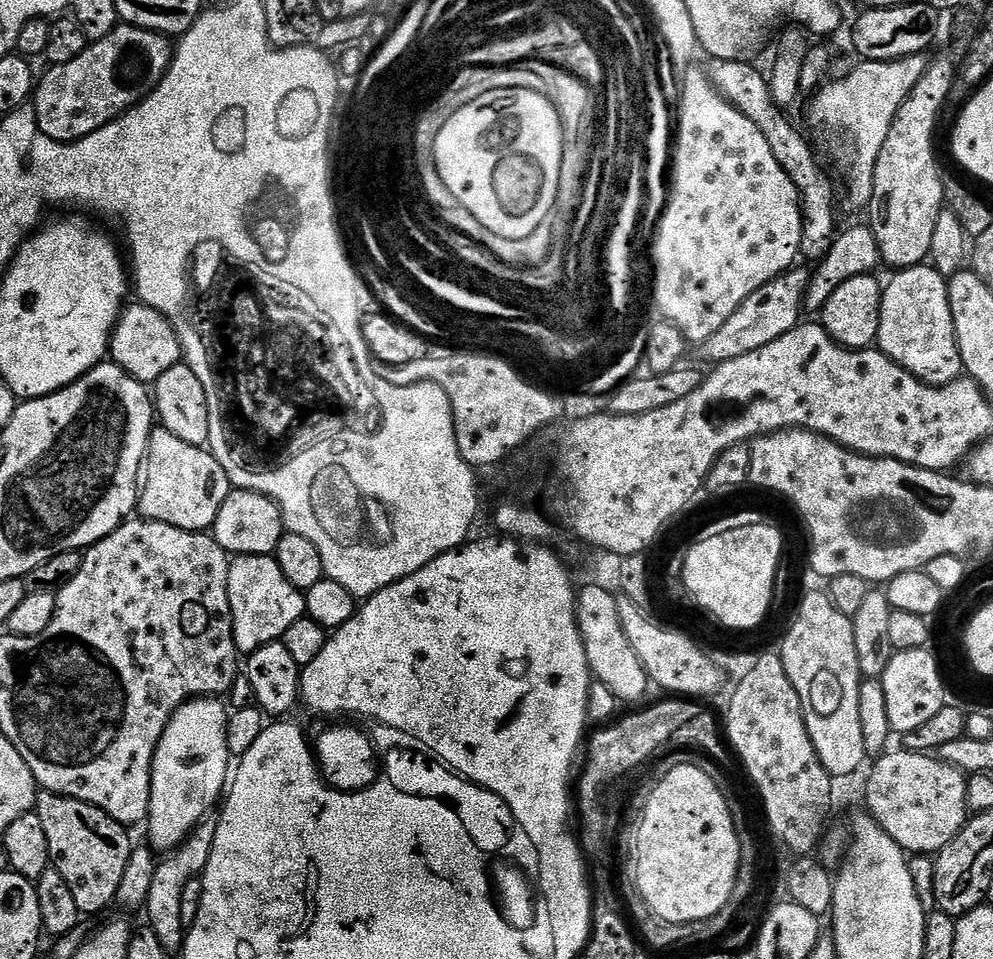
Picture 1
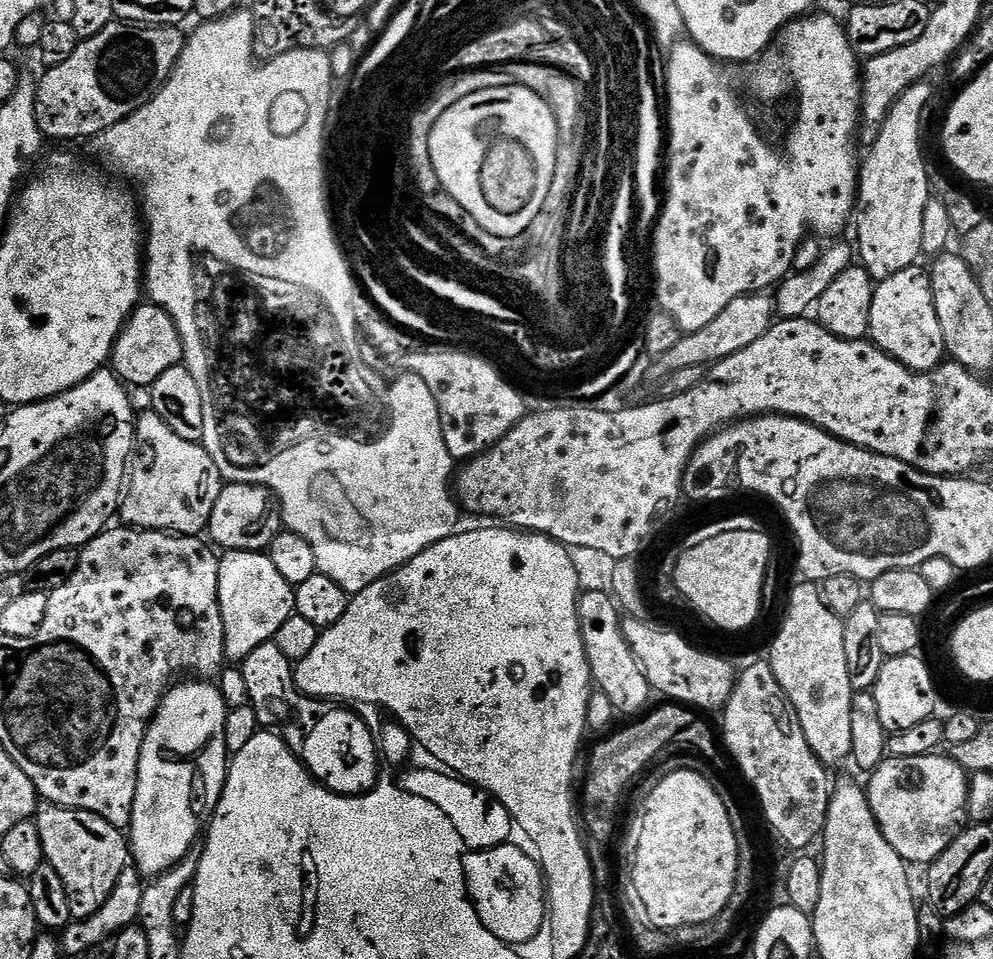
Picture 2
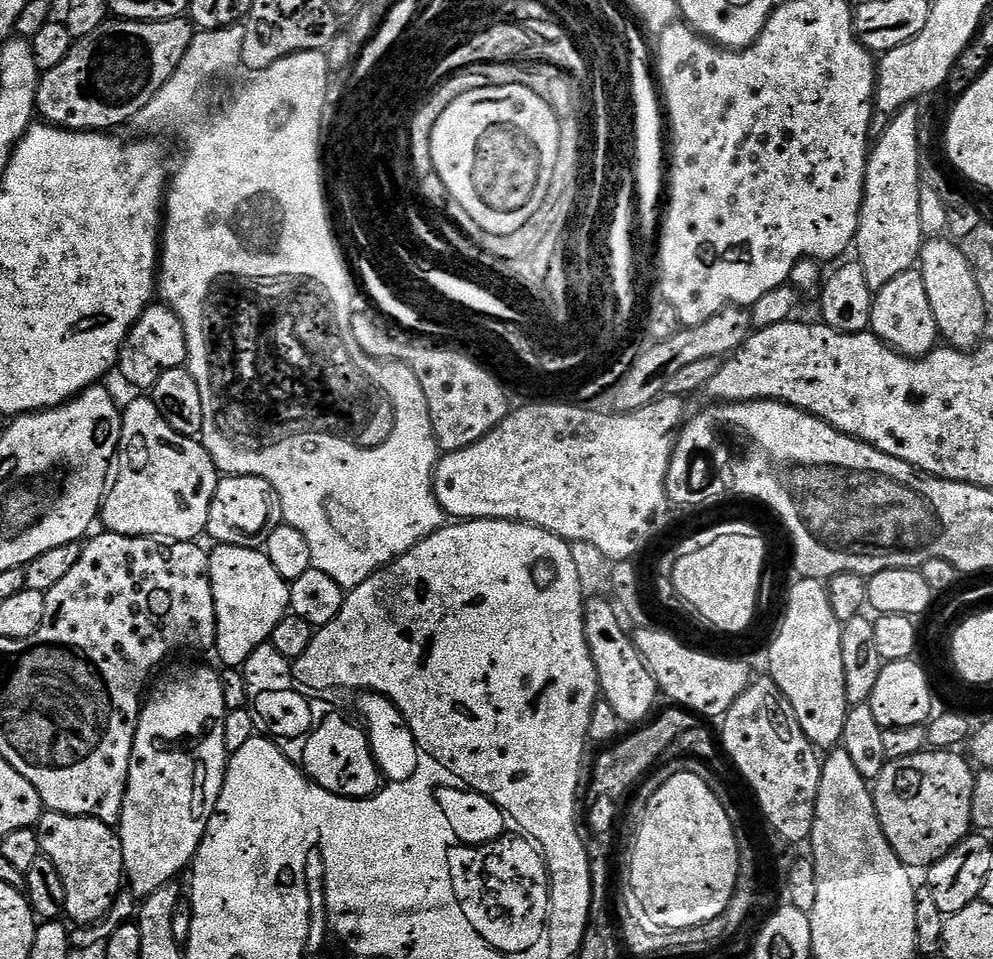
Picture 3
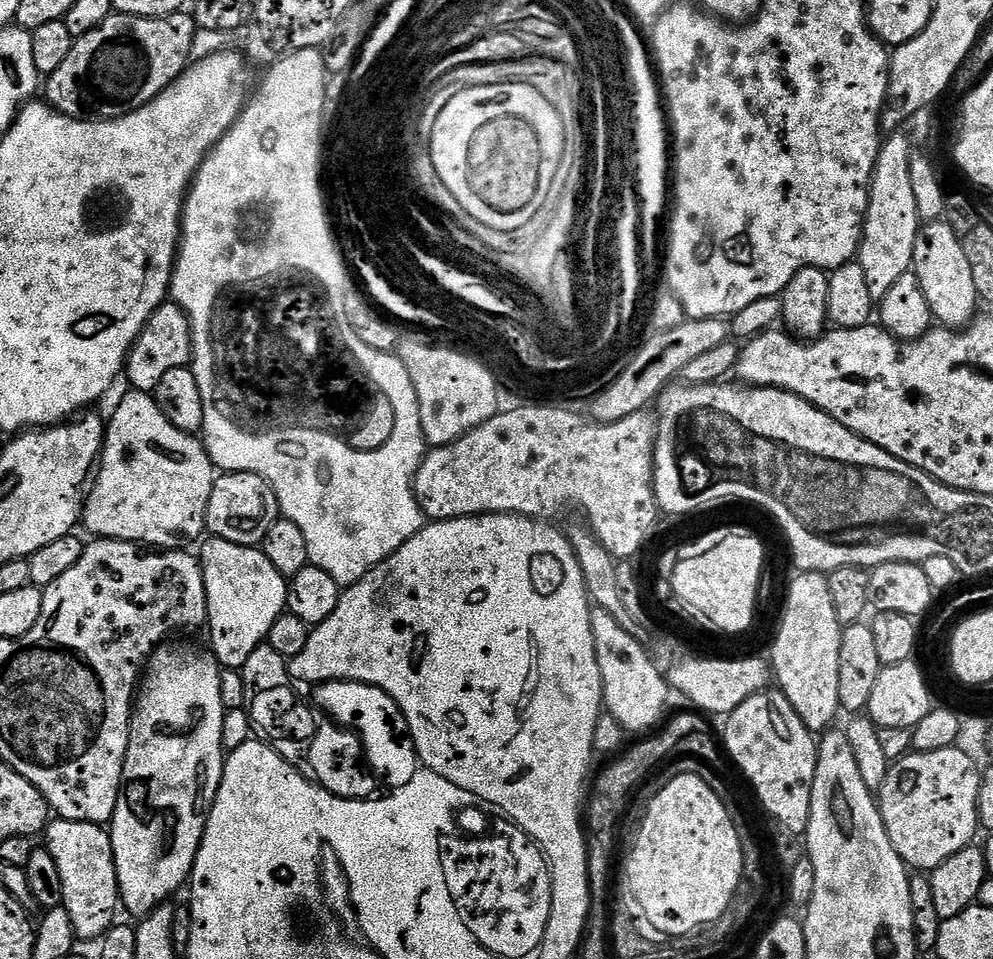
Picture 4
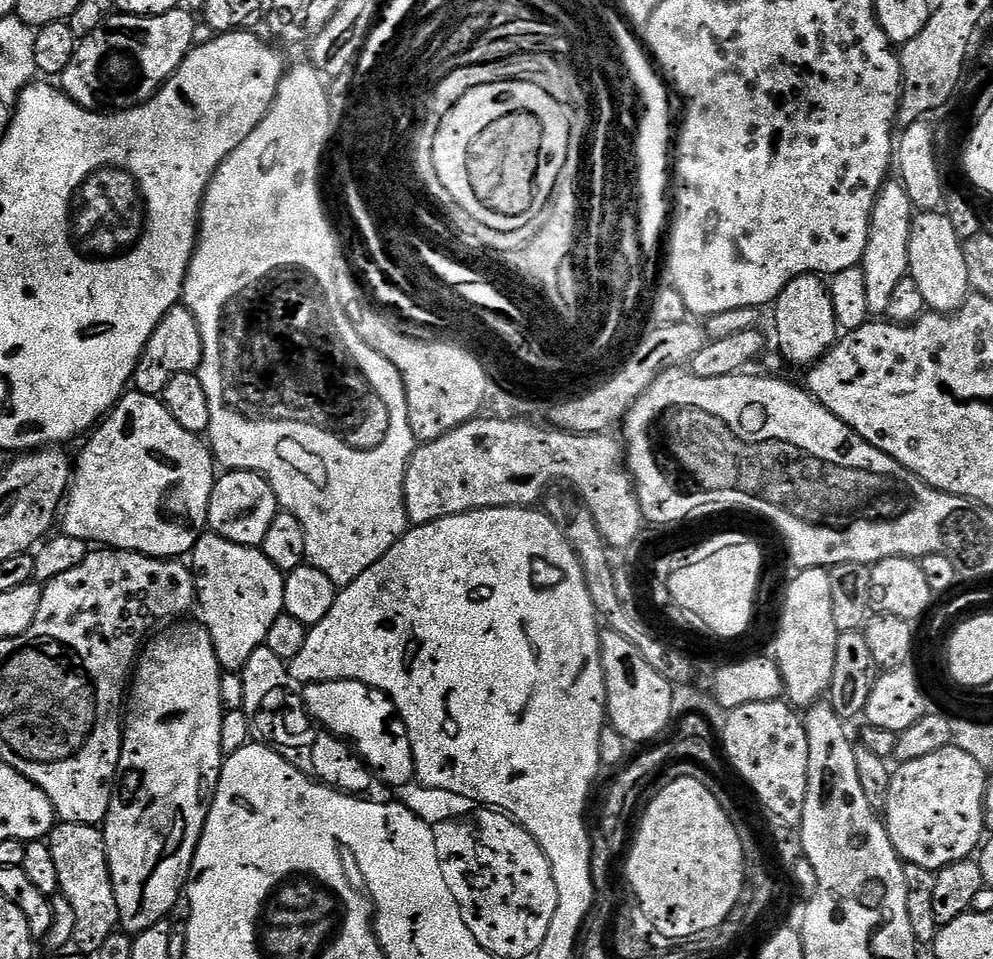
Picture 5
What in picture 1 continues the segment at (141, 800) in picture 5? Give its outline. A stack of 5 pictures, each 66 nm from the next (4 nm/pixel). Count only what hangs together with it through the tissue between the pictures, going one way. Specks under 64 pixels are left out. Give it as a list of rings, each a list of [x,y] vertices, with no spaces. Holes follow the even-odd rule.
[[[216,698],[187,700],[170,718],[154,750],[146,821],[146,840],[153,849],[171,850],[179,846],[192,833],[192,827],[217,807],[229,783],[230,757],[226,746],[229,713],[224,712],[220,702]]]

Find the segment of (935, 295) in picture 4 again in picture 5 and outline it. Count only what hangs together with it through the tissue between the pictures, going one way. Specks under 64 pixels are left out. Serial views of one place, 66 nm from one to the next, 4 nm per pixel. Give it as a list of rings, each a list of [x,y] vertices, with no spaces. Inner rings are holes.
[[[917,211],[910,226],[910,279],[918,282],[925,305],[933,312],[955,314],[970,295],[964,246],[943,211]]]

